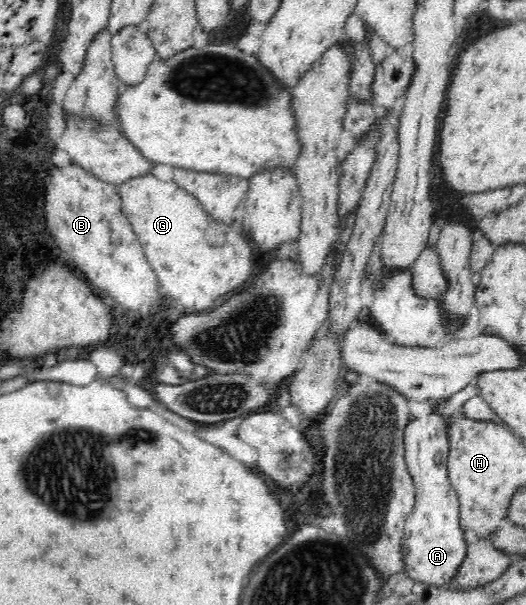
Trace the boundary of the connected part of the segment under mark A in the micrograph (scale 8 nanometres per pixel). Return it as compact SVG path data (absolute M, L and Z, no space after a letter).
M428 400L428 402L433 405L432 413L426 418L412 417L413 420L410 420L410 422L408 422L408 426L404 428L404 459L406 459L406 465L408 465L408 473L412 475L412 481L414 481L416 496L412 512L410 512L410 514L406 517L405 527L403 530L404 538L402 540L403 561L405 564L407 575L414 581L420 581L426 583L427 585L436 585L439 587L444 587L446 584L450 583L450 580L452 580L452 578L456 576L458 568L460 568L460 565L462 564L462 562L464 562L464 558L466 558L467 556L464 531L462 531L462 527L460 527L459 502L457 499L456 491L452 488L447 475L447 458L449 455L449 438L447 433L448 421L444 421L443 418L436 414L436 408L439 404L442 403L442 401L444 400Z

